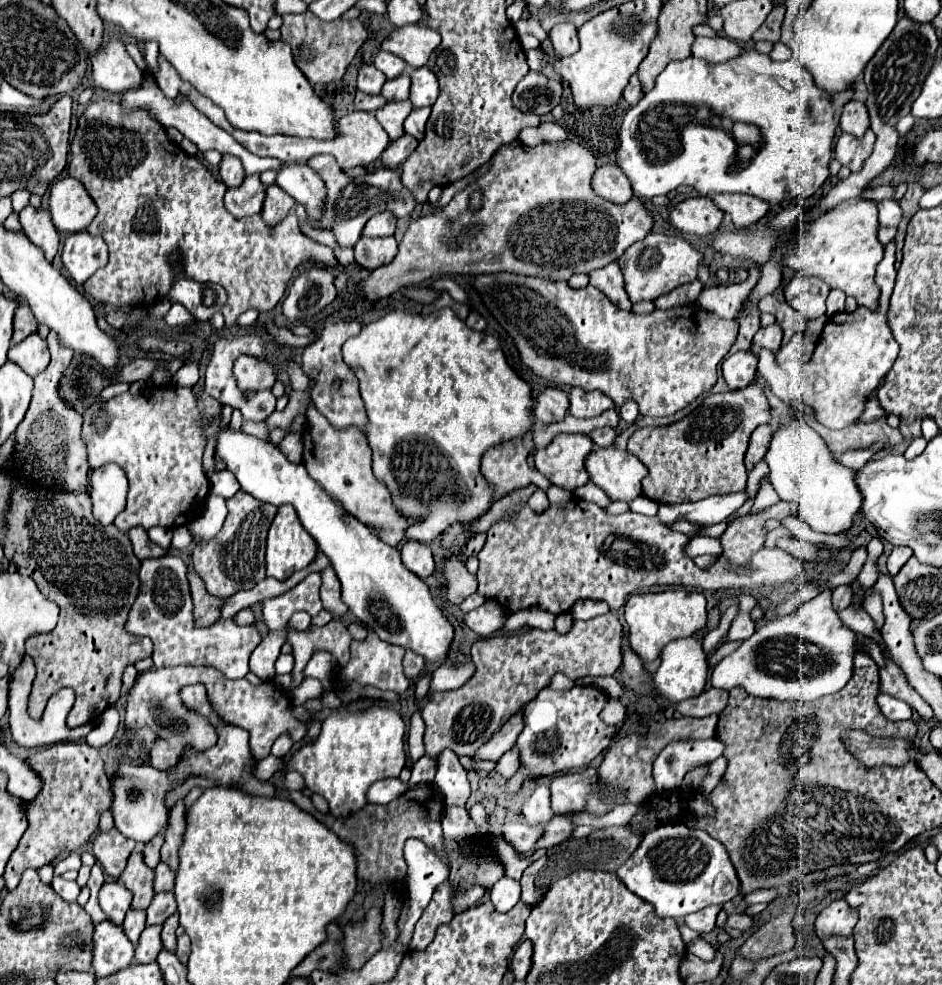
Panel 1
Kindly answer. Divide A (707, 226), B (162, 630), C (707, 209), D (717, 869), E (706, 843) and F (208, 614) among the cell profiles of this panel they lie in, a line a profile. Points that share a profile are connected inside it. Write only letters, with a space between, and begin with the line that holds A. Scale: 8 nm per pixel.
A C
B
D E
F

